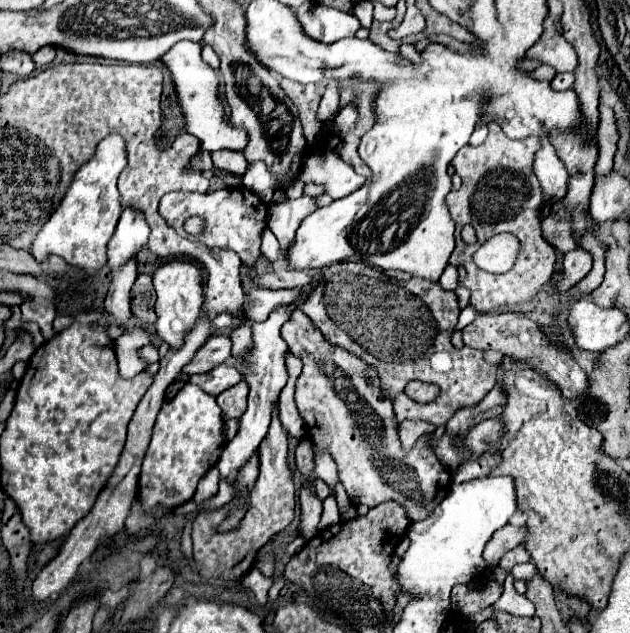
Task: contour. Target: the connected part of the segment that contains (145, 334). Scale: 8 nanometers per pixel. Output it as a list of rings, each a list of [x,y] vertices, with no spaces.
[[[146,324],[136,326],[134,330],[122,334],[116,340],[116,356],[122,378],[134,378],[148,368],[148,362],[140,358],[140,348],[150,342],[150,332]]]

